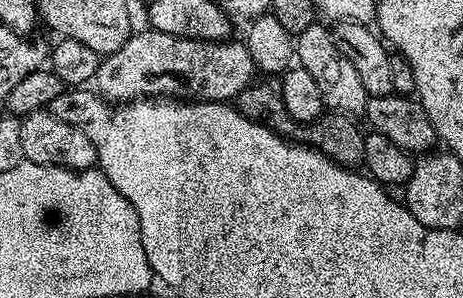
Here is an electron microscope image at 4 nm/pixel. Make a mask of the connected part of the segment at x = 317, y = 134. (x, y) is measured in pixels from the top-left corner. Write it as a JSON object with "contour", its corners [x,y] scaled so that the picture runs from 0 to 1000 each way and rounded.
{"contour":[[[596,279],[536,282],[525,302],[516,302],[508,329],[508,359],[514,376],[542,396],[542,409],[559,409],[577,423],[587,443],[603,446],[613,470],[631,470],[635,483],[657,483],[663,497],[676,497],[683,510],[693,510],[706,530],[721,537],[732,557],[771,570],[788,547],[784,490],[790,446],[780,443],[778,423],[762,406],[769,399],[760,386],[711,369],[672,409],[646,409],[629,396],[620,356],[611,356],[611,315]]]}

